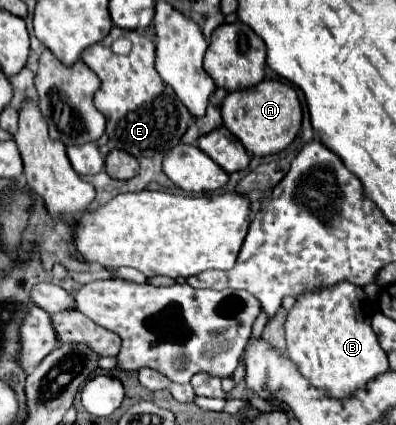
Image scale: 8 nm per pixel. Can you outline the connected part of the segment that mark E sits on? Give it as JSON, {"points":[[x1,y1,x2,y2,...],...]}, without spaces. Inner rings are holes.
{"points":[[113,27,109,35,99,45,91,45,91,49,81,55,81,59,101,79,101,89,95,93,95,107,103,111,107,119,107,135,111,147,123,149,135,157,153,157,155,153,165,153,181,141,189,127,191,113,179,99,159,97,165,91,165,83,153,67,155,45,147,35],[121,37,127,37,133,43,133,49,127,55,117,55,111,51,113,41]]}

